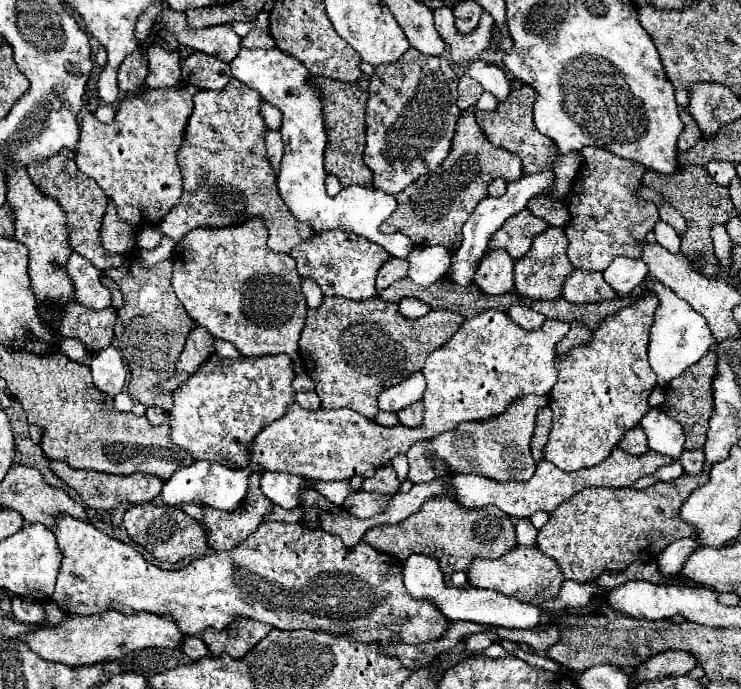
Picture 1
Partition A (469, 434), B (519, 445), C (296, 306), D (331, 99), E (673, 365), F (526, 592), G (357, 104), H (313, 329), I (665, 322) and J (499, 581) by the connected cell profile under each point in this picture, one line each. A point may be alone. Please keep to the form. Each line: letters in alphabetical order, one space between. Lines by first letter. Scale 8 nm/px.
A B
C
D G
E I
F J
H

